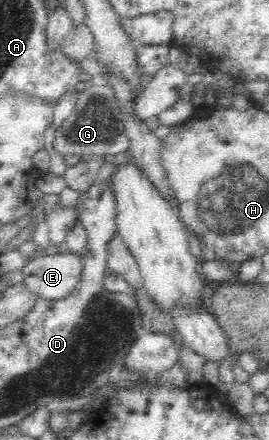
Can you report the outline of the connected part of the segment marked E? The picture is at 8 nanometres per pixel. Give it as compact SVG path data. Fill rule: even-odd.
M59 250L58 254L45 254L39 256L22 268L22 283L42 299L59 300L65 298L77 286L83 273L83 260L81 256L69 251Z

